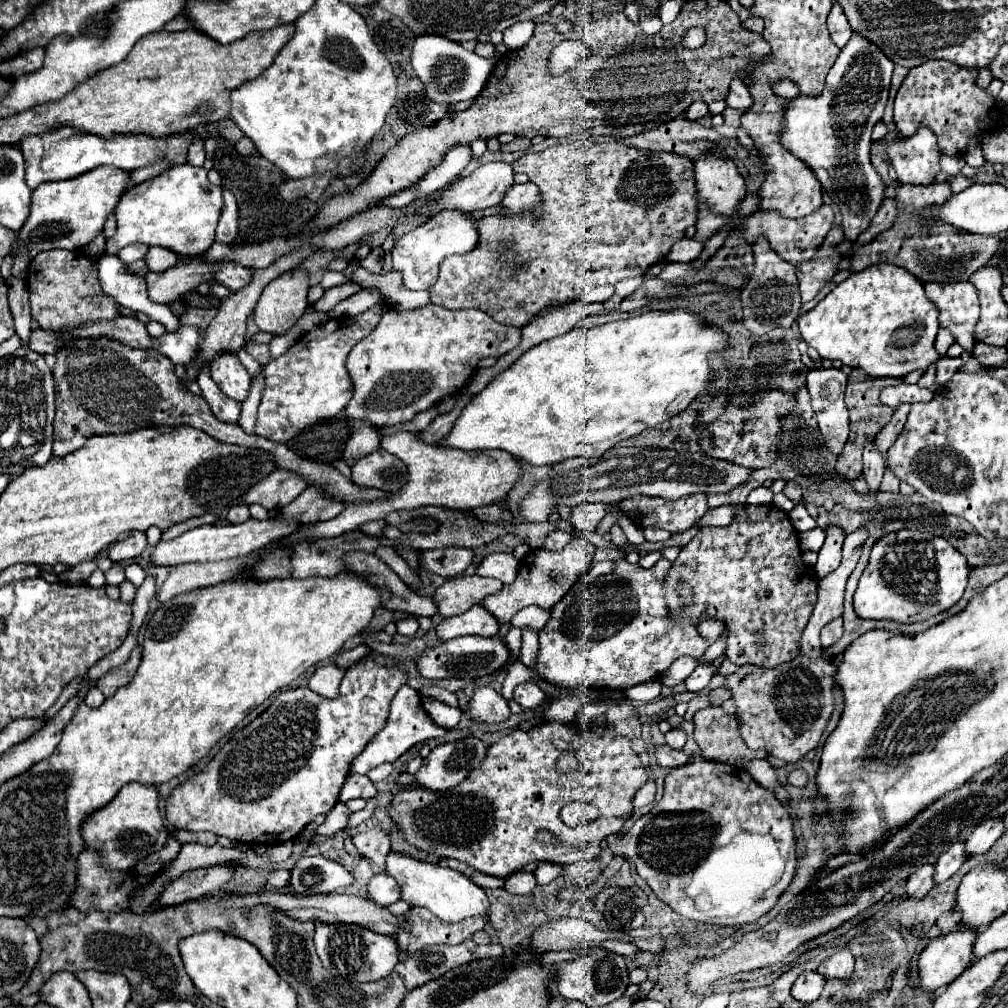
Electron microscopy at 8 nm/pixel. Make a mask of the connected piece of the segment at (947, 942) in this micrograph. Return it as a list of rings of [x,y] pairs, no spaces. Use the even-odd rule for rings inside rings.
[[[958,927],[948,935],[936,937],[920,953],[920,989],[942,993],[958,975],[972,965],[972,943],[976,931]]]

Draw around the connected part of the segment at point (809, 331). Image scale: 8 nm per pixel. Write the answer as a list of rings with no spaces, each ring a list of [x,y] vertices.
[[[896,265],[868,267],[860,273],[850,275],[846,281],[836,285],[814,309],[798,317],[802,339],[814,347],[822,359],[840,361],[850,367],[864,369],[872,377],[904,377],[914,369],[928,367],[938,359],[934,349],[938,333],[938,311],[936,305],[926,297],[922,283]]]

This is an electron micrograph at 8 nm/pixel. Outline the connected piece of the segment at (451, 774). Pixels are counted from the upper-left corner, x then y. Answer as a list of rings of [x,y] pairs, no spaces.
[[[476,737],[438,745],[422,761],[418,773],[414,775],[414,785],[428,791],[448,791],[482,763],[486,751],[484,743]]]

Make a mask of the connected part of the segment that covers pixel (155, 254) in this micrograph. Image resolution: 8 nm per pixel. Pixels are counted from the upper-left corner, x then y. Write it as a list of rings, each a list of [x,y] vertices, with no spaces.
[[[150,247],[148,253],[144,255],[144,263],[146,263],[148,271],[166,271],[168,267],[172,267],[176,263],[176,259],[178,259],[178,255],[164,247]]]

